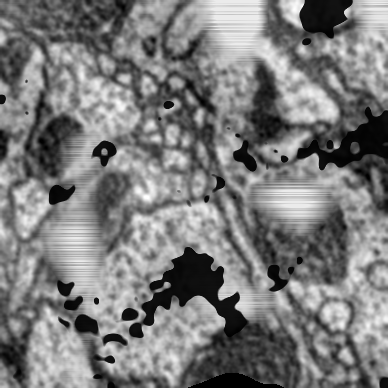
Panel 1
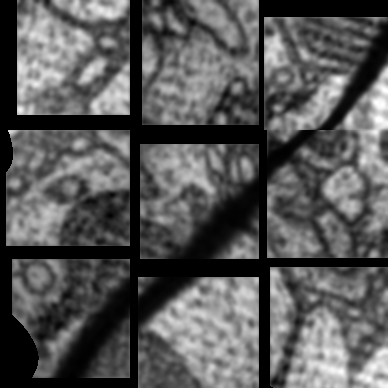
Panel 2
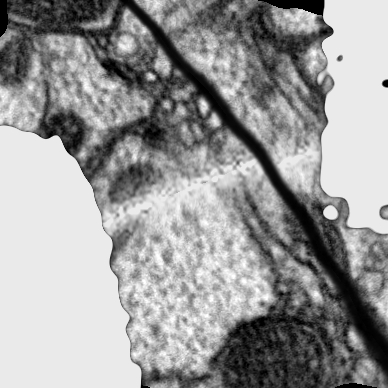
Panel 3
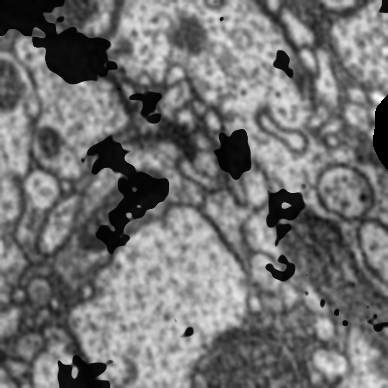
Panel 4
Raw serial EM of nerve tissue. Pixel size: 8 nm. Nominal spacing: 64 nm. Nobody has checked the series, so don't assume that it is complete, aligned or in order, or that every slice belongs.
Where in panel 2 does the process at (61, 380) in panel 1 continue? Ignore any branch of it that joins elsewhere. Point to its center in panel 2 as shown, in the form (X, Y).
(318, 369)

